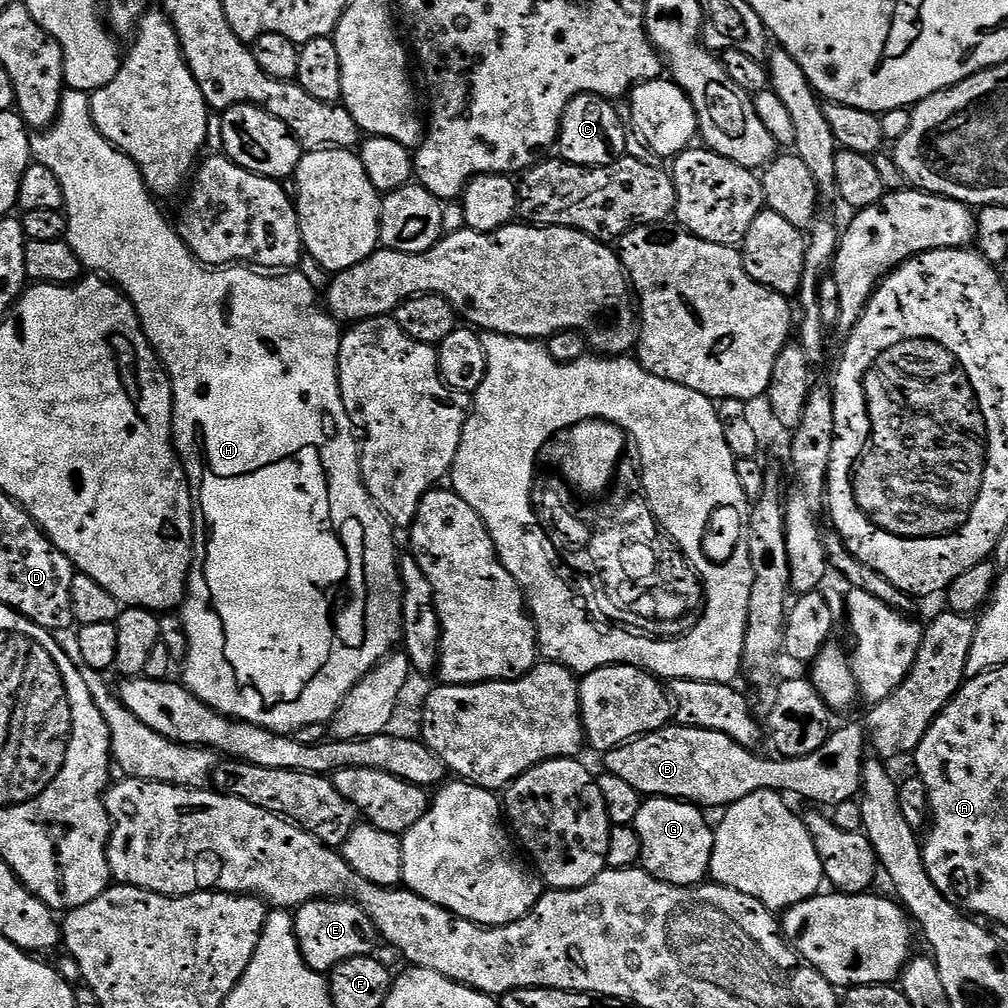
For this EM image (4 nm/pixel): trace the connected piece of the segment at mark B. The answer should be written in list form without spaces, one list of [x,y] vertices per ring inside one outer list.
[[[669,726],[645,736],[639,736],[629,744],[623,744],[603,753],[602,760],[604,760],[603,767],[606,771],[615,774],[617,778],[622,778],[622,782],[627,782],[629,786],[634,786],[634,790],[638,790],[641,797],[669,796],[672,800],[686,800],[690,804],[703,806],[705,809],[727,809],[728,805],[755,792],[781,794],[793,792],[794,795],[809,800],[812,803],[809,805],[823,806],[828,809],[836,808],[847,800],[855,801],[862,791],[866,753],[864,753],[864,732],[860,728],[837,727],[828,737],[828,741],[818,750],[814,750],[814,754],[806,754],[798,758],[775,758],[776,760],[763,760],[762,757],[756,755],[760,754],[753,749],[738,746],[738,742],[734,742],[721,732],[705,728]]]

